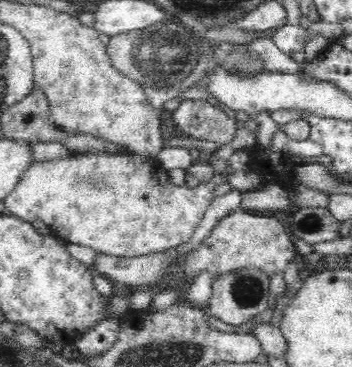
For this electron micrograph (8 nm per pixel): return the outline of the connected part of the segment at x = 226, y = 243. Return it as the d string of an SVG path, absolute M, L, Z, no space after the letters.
M242 210L230 212L228 216L213 229L212 234L204 240L200 247L184 257L182 268L184 271L173 280L173 286L182 281L192 280L199 272L210 271L212 278L219 274L232 272L234 269L256 267L270 276L270 292L275 298L274 314L270 323L279 328L281 312L289 298L283 295L286 282L283 271L293 258L295 250L292 238L288 236L284 226L275 217L256 215Z

